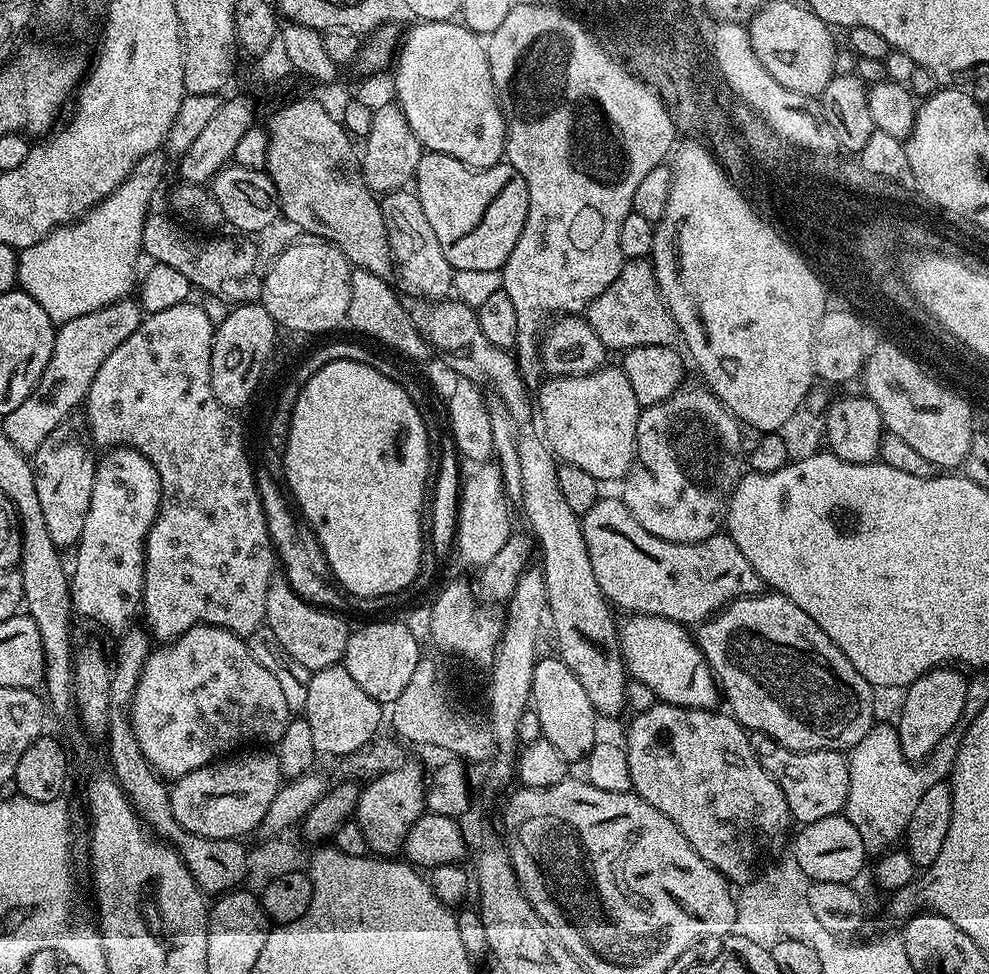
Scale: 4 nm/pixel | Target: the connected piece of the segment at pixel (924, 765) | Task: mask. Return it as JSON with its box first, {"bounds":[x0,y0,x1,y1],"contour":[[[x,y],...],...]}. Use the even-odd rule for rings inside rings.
{"bounds":[843,723,962,849],"contour":[[[873,723],[868,732],[866,748],[864,744],[855,744],[847,753],[848,769],[853,782],[860,780],[860,755],[868,748],[868,792],[853,790],[848,793],[848,801],[844,803],[843,815],[862,834],[865,849],[887,849],[896,839],[903,837],[908,830],[910,814],[918,807],[922,794],[930,790],[930,786],[941,783],[956,765],[956,755],[960,749],[962,736],[959,731],[946,734],[927,760],[916,763],[906,758],[902,752],[900,739],[891,723]]]}

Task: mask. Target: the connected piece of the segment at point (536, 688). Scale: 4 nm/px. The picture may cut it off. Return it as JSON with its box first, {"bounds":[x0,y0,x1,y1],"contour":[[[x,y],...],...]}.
{"bounds":[530,655,598,762],"contour":[[[551,655],[545,660],[544,657],[537,659],[530,704],[538,714],[541,737],[550,741],[569,762],[583,761],[598,739],[598,713],[590,702],[586,689],[582,687],[582,682],[578,682],[574,670],[570,670],[570,666],[566,666],[559,655]]]}

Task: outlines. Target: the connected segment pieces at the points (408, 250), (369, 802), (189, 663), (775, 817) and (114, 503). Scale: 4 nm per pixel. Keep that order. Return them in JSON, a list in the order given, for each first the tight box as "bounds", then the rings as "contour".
[{"bounds":[380,191,454,302],"contour":[[[415,191],[383,193],[380,200],[380,213],[386,222],[386,234],[392,250],[392,262],[395,271],[400,272],[400,280],[416,298],[429,302],[439,302],[453,291],[452,277],[454,269],[446,262],[446,254],[442,254],[442,244],[434,235],[426,214],[422,214],[422,202]]]},{"bounds":[354,763,426,858],"contour":[[[401,763],[394,770],[369,779],[360,789],[360,800],[356,803],[354,819],[362,834],[366,834],[369,849],[380,858],[395,857],[403,849],[410,826],[414,826],[414,822],[426,811],[426,772],[424,776],[418,765],[408,763]]]},{"bounds":[130,624,290,782],"contour":[[[213,624],[194,626],[176,640],[167,641],[149,652],[138,678],[138,690],[134,690],[130,715],[134,738],[138,740],[142,754],[148,759],[152,771],[168,782],[180,780],[186,774],[221,759],[233,751],[232,744],[275,746],[290,719],[278,678],[254,658],[247,639]]]},{"bounds":[626,702,790,881],"contour":[[[657,702],[650,707],[650,710],[635,713],[631,718],[633,720],[632,725],[628,728],[626,751],[628,761],[630,762],[632,791],[646,802],[650,802],[650,806],[654,806],[654,810],[666,814],[666,818],[670,818],[670,822],[674,822],[674,826],[678,826],[678,830],[686,838],[686,842],[690,842],[690,846],[694,846],[696,853],[709,866],[716,868],[729,881],[747,881],[750,876],[748,871],[751,870],[752,863],[756,860],[756,848],[764,848],[767,844],[772,844],[775,840],[782,839],[788,832],[788,824],[790,825],[786,798],[782,794],[778,782],[774,782],[774,778],[770,778],[770,774],[766,774],[766,770],[758,762],[758,758],[748,741],[748,732],[740,725],[736,717],[727,711],[709,710],[707,708],[683,708],[682,706],[674,706],[673,704],[665,704],[663,702]]]},{"bounds":[71,448,160,634],"contour":[[[109,448],[99,457],[94,474],[94,494],[90,494],[90,510],[80,541],[74,545],[76,569],[71,569],[72,611],[108,632],[121,634],[137,619],[144,598],[144,543],[150,526],[160,513],[160,479],[158,470],[138,450]]]}]

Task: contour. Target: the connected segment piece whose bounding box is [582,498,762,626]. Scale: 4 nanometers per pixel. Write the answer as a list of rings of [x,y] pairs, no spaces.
[[[601,498],[589,510],[583,513],[582,527],[586,550],[590,554],[590,566],[594,566],[594,578],[602,586],[602,594],[613,609],[624,611],[624,614],[642,616],[661,616],[676,620],[685,626],[699,626],[705,620],[711,620],[725,608],[728,603],[742,596],[755,596],[761,591],[760,575],[746,562],[746,554],[727,534],[717,534],[701,540],[698,544],[679,544],[658,538],[650,530],[642,530],[630,514],[623,499],[607,500]]]

